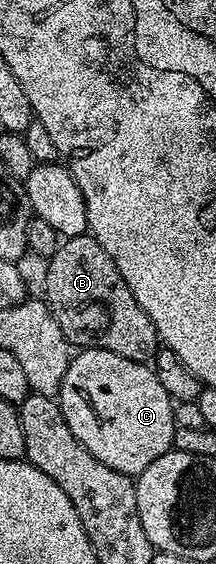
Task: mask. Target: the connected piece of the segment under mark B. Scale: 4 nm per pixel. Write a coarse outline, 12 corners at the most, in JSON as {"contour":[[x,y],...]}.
{"contour":[[86,232],[48,259],[44,301],[73,348],[148,363],[151,316]]}

